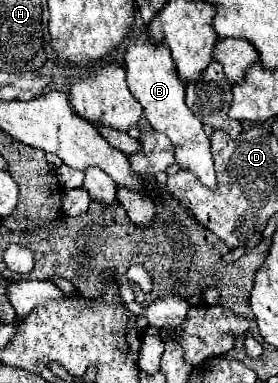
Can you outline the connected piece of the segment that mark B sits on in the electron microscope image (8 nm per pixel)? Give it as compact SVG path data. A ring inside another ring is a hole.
M148 29L136 37L130 37L130 41L126 43L124 69L126 69L128 89L144 107L144 115L152 125L152 129L168 135L170 141L174 143L178 165L198 175L198 179L212 189L216 185L216 175L214 175L214 161L210 153L210 139L202 131L200 119L196 119L196 115L192 115L192 111L184 103L184 83L178 79L168 47L164 47L164 43L156 43L156 41L152 43Z

